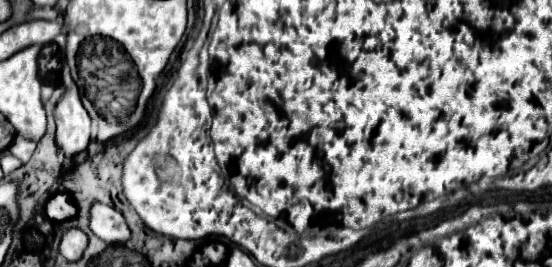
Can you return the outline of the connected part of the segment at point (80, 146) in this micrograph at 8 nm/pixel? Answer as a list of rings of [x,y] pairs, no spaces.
[[[78,88],[62,96],[54,108],[56,118],[56,146],[64,152],[66,158],[74,158],[84,152],[90,144],[90,116],[80,102]]]

